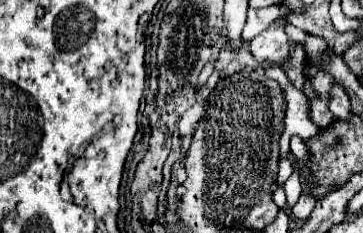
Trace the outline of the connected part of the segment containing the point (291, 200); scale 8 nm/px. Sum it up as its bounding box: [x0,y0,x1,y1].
[285,170,301,206]

